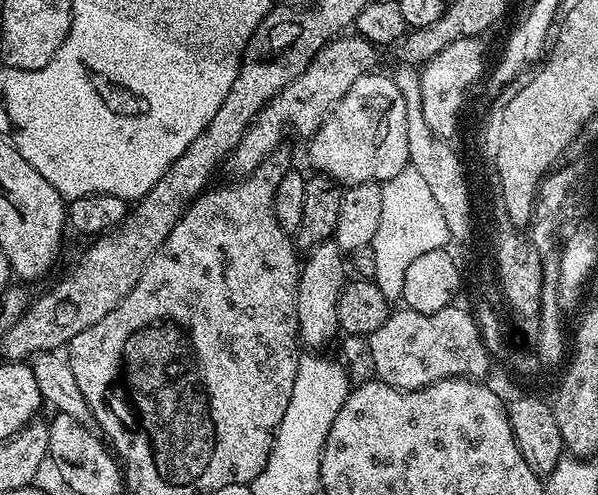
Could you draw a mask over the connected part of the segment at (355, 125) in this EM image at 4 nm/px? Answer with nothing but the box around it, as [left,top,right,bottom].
[308,71,410,187]

